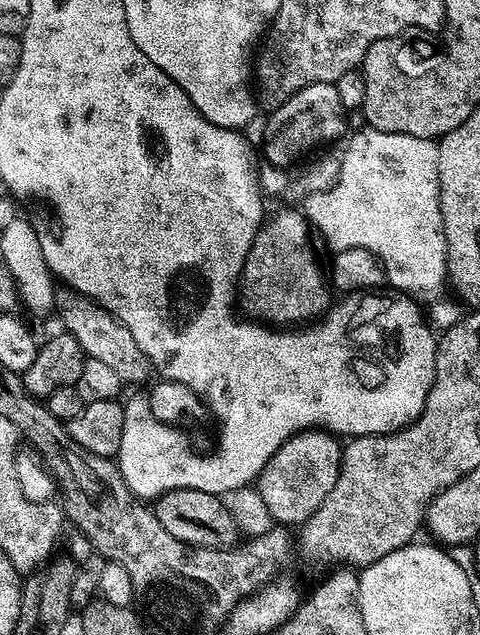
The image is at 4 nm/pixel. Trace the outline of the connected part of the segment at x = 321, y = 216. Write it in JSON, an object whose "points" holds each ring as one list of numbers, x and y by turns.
{"points":[[366,126,360,127,360,132,355,132,351,136,351,141,347,144,347,149,341,152,339,161,339,173,337,180,331,186,320,192,306,193,303,204,302,215,306,223,312,229,319,231,319,236,325,243,331,247,332,253,344,252,345,250,365,250,370,256,374,256,380,267,383,268,383,274,386,283,392,284,392,289,400,293,409,294,411,299,418,302,425,309,425,316,436,329,446,330,454,326,461,318,459,312,460,301,449,291,449,277,447,274,447,239,443,233,443,215,439,205,439,146,435,140,426,140,425,138,413,138,409,134,389,134,376,128]]}

